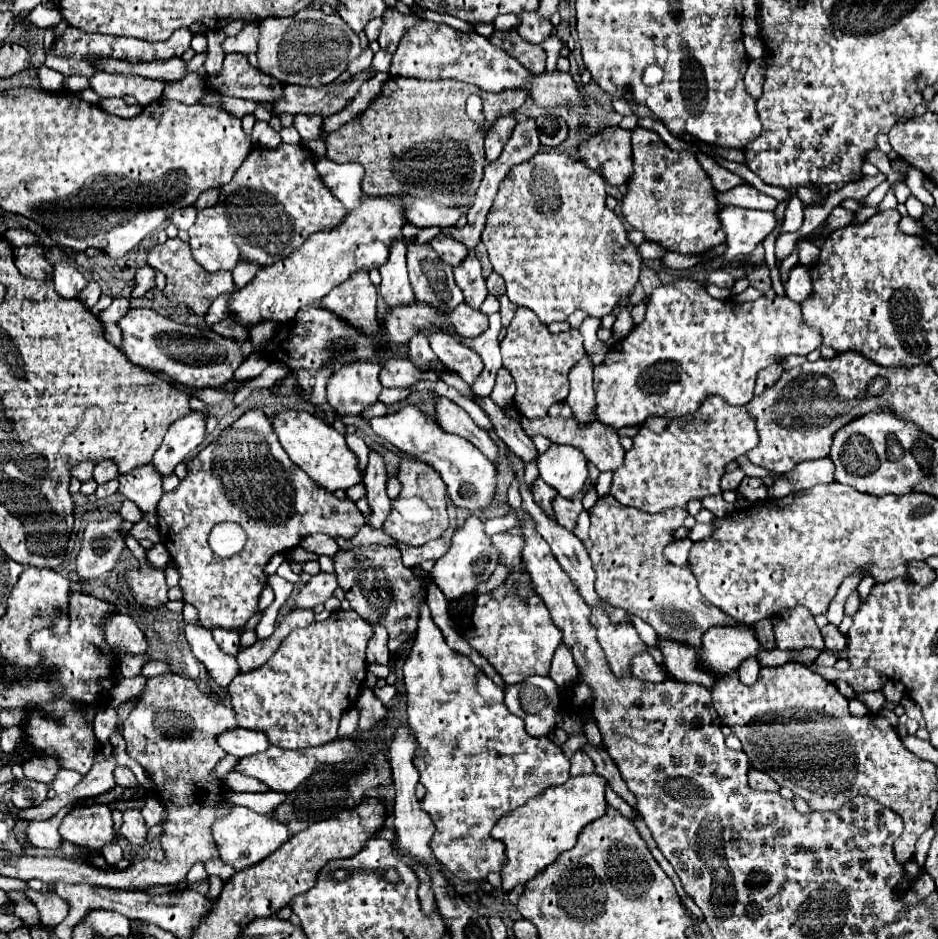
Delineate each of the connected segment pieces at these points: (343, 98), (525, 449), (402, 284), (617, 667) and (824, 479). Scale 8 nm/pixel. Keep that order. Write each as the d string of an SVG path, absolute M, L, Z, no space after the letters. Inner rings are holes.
M344 71L336 81L326 85L288 85L284 91L284 99L280 99L280 103L274 103L274 113L330 117L342 111L356 97L362 83L370 77L370 71L360 71L358 75L350 75L348 71Z
M476 399L476 403L488 413L488 417L494 423L494 431L496 435L510 447L510 451L514 451L516 457L520 457L524 463L532 463L538 459L538 451L532 443L532 439L528 439L528 435L524 435L524 429L520 427L518 421L512 421L504 415L504 411L490 399Z
M400 239L400 243L392 243L390 257L378 271L382 275L380 295L384 297L388 307L402 307L402 305L414 303L414 293L408 281L408 271L406 271L404 239Z
M592 609L590 625L598 633L598 643L616 677L632 677L630 663L636 655L648 653L648 645L640 639L632 623L614 623L606 611Z
M829 457L818 461L804 461L784 477L776 479L774 487L770 487L770 497L786 497L788 493L798 489L808 489L820 483L832 483L834 472L835 465Z

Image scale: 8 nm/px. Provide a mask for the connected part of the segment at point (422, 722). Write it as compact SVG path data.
M424 605L424 607L420 609L420 623L418 623L418 631L416 631L416 641L414 641L410 653L408 653L406 661L404 661L404 683L406 683L406 697L408 697L408 727L410 727L410 731L412 731L414 739L416 739L416 743L418 743L418 749L416 749L412 761L414 761L416 769L418 769L418 773L420 773L420 783L426 787L426 795L424 795L424 799L420 801L420 807L432 817L432 821L434 821L434 825L436 825L436 833L434 833L434 837L432 837L432 851L434 851L434 855L438 857L438 861L440 861L452 875L456 875L456 877L462 879L462 881L482 881L482 879L486 879L488 873L494 873L494 871L498 873L498 871L502 871L502 867L504 867L504 863L506 863L506 853L504 853L506 849L504 849L504 843L502 843L502 841L498 841L498 839L494 839L494 837L490 835L492 827L498 823L498 819L500 819L502 815L506 815L508 811L512 811L512 809L524 805L526 799L532 797L534 793L540 793L540 791L544 791L544 787L550 787L550 785L566 783L568 777L570 777L570 759L564 755L562 747L560 747L558 743L554 743L554 741L552 741L550 737L546 737L546 735L544 735L544 737L532 737L532 735L528 735L528 733L524 731L524 721L522 721L520 717L512 715L512 713L506 709L506 705L504 705L504 691L502 691L500 687L496 687L496 685L492 683L492 679L488 679L486 675L480 675L480 679L478 679L478 691L476 691L476 673L478 673L478 671L476 671L476 665L474 665L466 655L462 655L462 653L458 653L458 651L454 651L454 649L450 649L450 647L446 645L440 627L438 627L438 625L432 621L432 617L430 617L428 605Z

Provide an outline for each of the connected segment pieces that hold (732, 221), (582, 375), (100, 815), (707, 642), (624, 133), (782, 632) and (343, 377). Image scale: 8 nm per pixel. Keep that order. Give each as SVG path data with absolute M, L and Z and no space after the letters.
M724 205L718 209L716 217L720 219L728 239L728 249L724 253L726 261L732 261L740 255L748 255L776 227L774 213L744 207Z
M588 357L580 359L576 367L570 371L570 395L566 403L572 407L574 419L582 425L596 421L596 397L592 389L592 363Z
M96 803L90 807L74 807L64 815L60 835L88 849L102 849L114 837L112 825L112 809L108 805Z
M714 625L704 633L702 651L708 667L716 667L716 671L734 671L744 659L760 653L762 643L752 625Z
M604 127L582 141L578 155L584 165L598 171L610 185L626 185L634 173L630 135L632 131L622 127Z
M790 607L772 617L774 623L774 637L778 649L804 649L814 647L824 651L824 639L820 635L818 625L814 623L814 615L802 607Z
M358 359L358 361L342 365L342 369L336 371L328 379L328 403L332 405L336 415L340 415L340 417L360 415L366 407L370 407L378 401L378 395L384 389L384 385L378 379L380 369L382 369L382 365L376 359Z

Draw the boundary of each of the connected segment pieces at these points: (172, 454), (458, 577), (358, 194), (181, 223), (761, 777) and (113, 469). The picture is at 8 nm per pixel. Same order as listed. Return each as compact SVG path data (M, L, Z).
M190 411L188 415L174 421L152 459L158 473L170 475L174 467L186 461L186 457L204 441L204 435L206 435L206 413L202 411Z
M468 517L464 521L464 525L454 531L448 553L436 561L430 575L448 599L458 599L466 593L474 593L476 583L486 581L490 577L490 573L498 565L498 559L500 559L500 551L496 547L492 547L492 539L484 531L484 519Z
M318 159L318 171L324 175L326 183L334 197L338 197L348 211L356 209L364 201L362 193L362 177L364 167L360 163L334 163L328 159Z
M190 205L190 207L184 207L184 209L176 209L170 217L168 217L180 231L188 231L192 225L194 225L194 219L196 219L196 209Z
M750 769L748 773L748 783L758 789L758 791L780 791L780 787L764 773L764 771L756 771L756 769Z
M104 461L104 463L98 463L96 465L96 471L94 471L94 481L96 483L106 483L110 479L116 479L118 477L118 467L114 461Z

